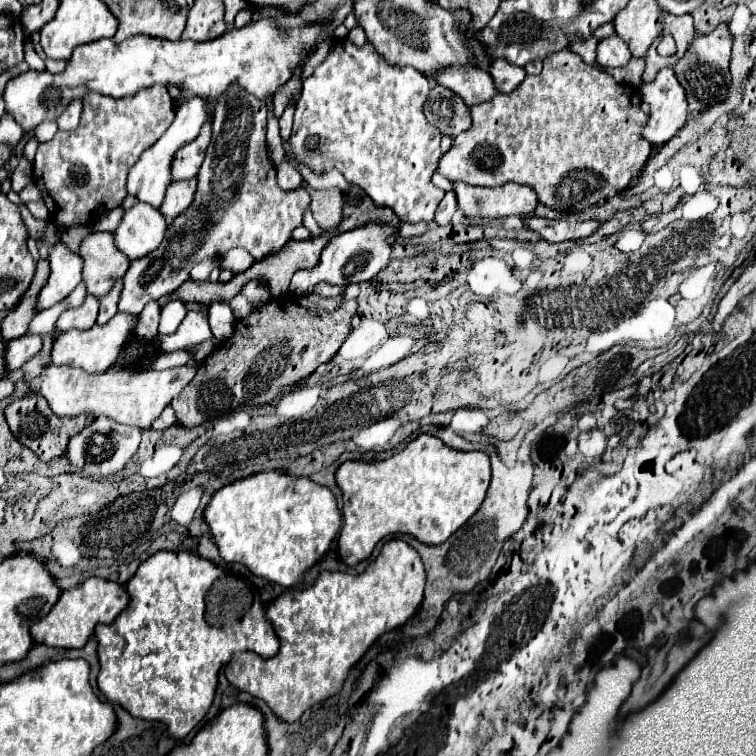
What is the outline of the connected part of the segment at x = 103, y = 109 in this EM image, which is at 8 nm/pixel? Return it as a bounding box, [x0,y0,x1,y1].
[33,85,175,227]

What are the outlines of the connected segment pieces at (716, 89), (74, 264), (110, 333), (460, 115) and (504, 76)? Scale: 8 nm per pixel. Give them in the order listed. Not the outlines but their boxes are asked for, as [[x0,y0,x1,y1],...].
[[673,23,733,115],[37,243,81,311],[51,313,137,373],[425,85,471,137],[489,59,527,93]]

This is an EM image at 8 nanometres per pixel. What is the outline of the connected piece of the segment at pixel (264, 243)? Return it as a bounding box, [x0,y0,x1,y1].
[121,83,311,297]

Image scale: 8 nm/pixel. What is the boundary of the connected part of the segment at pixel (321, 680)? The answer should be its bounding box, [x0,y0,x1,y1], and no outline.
[225,541,423,723]

